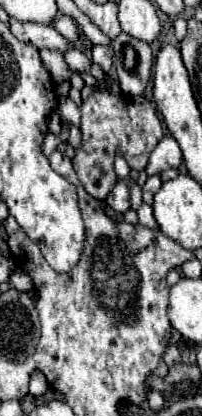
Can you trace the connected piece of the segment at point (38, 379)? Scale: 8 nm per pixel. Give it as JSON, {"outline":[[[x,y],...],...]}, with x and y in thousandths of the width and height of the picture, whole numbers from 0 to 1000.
{"outline":[[[163,894],[153,923],[144,923],[144,947],[153,947],[163,957],[183,957],[183,952],[213,952],[233,938],[243,938],[233,909],[223,909],[203,894]]]}

